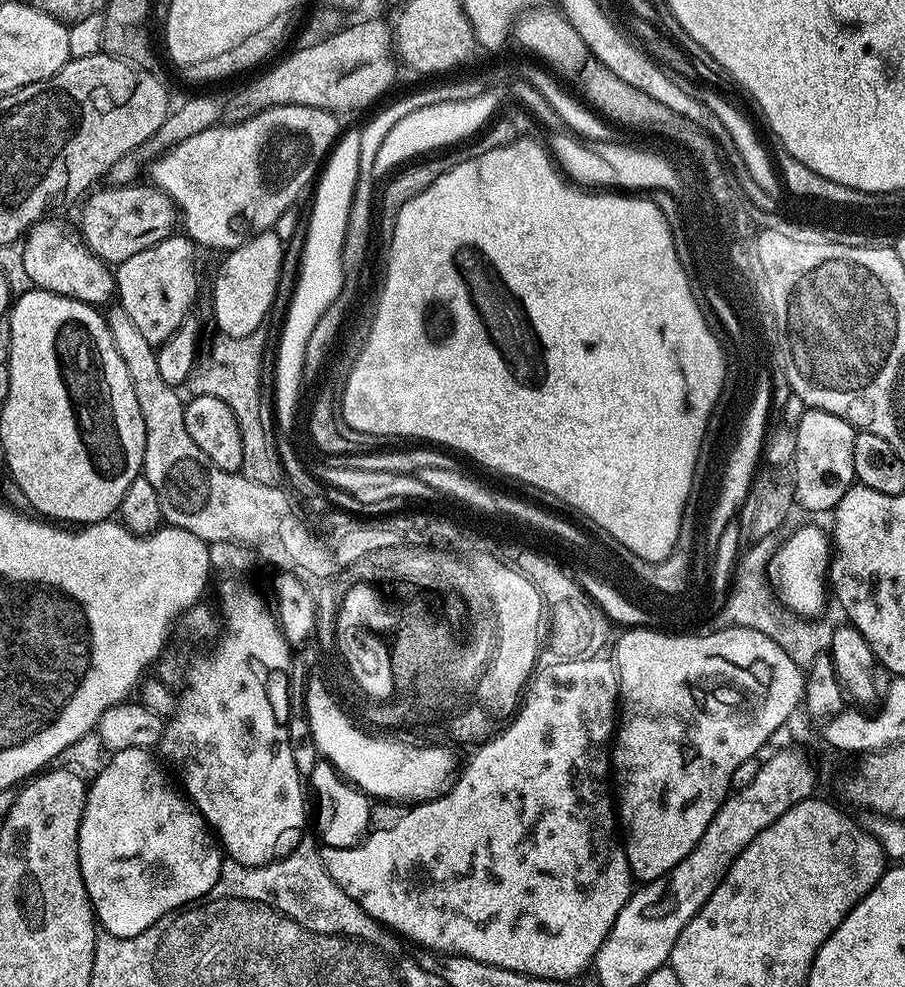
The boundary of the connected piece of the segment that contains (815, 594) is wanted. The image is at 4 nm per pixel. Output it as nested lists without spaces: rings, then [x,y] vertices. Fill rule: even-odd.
[[[804,524],[783,537],[780,548],[768,563],[768,579],[784,608],[800,618],[816,618],[823,613],[820,611],[824,608],[824,588],[826,592],[833,552],[829,533],[827,536],[816,524]]]

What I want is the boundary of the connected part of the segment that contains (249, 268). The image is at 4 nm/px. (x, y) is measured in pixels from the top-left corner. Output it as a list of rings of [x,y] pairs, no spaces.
[[[275,231],[260,232],[256,236],[243,241],[227,253],[228,256],[220,264],[216,272],[216,281],[212,284],[212,312],[216,315],[216,324],[220,327],[221,337],[229,341],[244,340],[253,334],[267,321],[268,312],[272,309],[274,294],[278,290],[278,274],[282,266],[282,254],[285,241],[276,237]]]

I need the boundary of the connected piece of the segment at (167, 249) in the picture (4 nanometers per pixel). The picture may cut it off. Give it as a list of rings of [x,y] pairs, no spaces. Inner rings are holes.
[[[173,234],[162,242],[142,250],[142,254],[134,254],[134,258],[126,258],[121,264],[115,265],[116,294],[119,307],[123,308],[138,331],[154,346],[160,345],[178,326],[182,324],[182,318],[186,318],[193,311],[192,303],[196,300],[196,252],[191,240],[184,234]]]

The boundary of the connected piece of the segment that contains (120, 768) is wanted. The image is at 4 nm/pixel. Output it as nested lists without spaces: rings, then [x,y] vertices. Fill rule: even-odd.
[[[146,748],[111,753],[102,774],[88,784],[88,801],[80,823],[78,854],[82,882],[99,927],[118,938],[142,934],[142,930],[168,912],[201,900],[220,877],[222,849],[215,835],[195,807],[172,789],[167,774],[156,765],[152,755]]]

